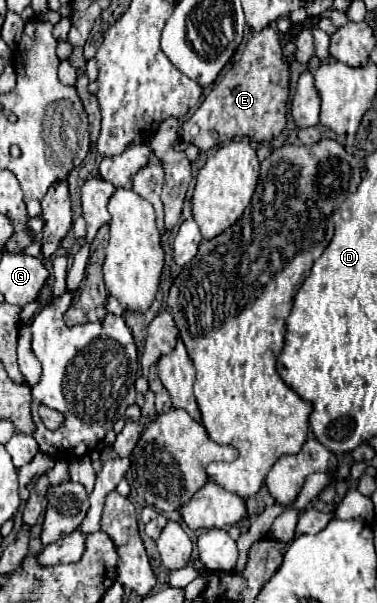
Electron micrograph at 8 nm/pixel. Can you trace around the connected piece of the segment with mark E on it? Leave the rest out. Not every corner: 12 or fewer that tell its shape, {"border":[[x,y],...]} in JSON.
{"border":[[279,34],[243,54],[181,124],[207,152],[285,128],[289,64]]}

